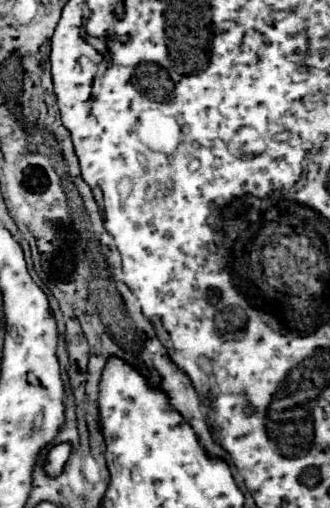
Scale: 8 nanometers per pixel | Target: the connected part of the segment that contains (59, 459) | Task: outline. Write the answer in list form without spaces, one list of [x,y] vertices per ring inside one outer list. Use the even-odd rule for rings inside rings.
[[[61,443],[61,445],[53,445],[49,451],[47,451],[47,459],[45,459],[45,473],[49,477],[57,477],[61,475],[61,471],[65,469],[65,463],[69,459],[69,453],[71,453],[71,447],[67,443]]]

